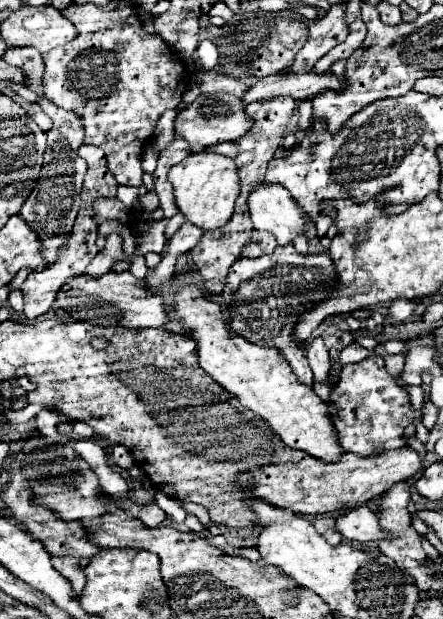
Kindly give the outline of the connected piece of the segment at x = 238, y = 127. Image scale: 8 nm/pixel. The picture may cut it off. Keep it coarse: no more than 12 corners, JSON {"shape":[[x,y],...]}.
{"shape":[[230,93],[198,95],[174,127],[190,145],[244,137],[254,119]]}

